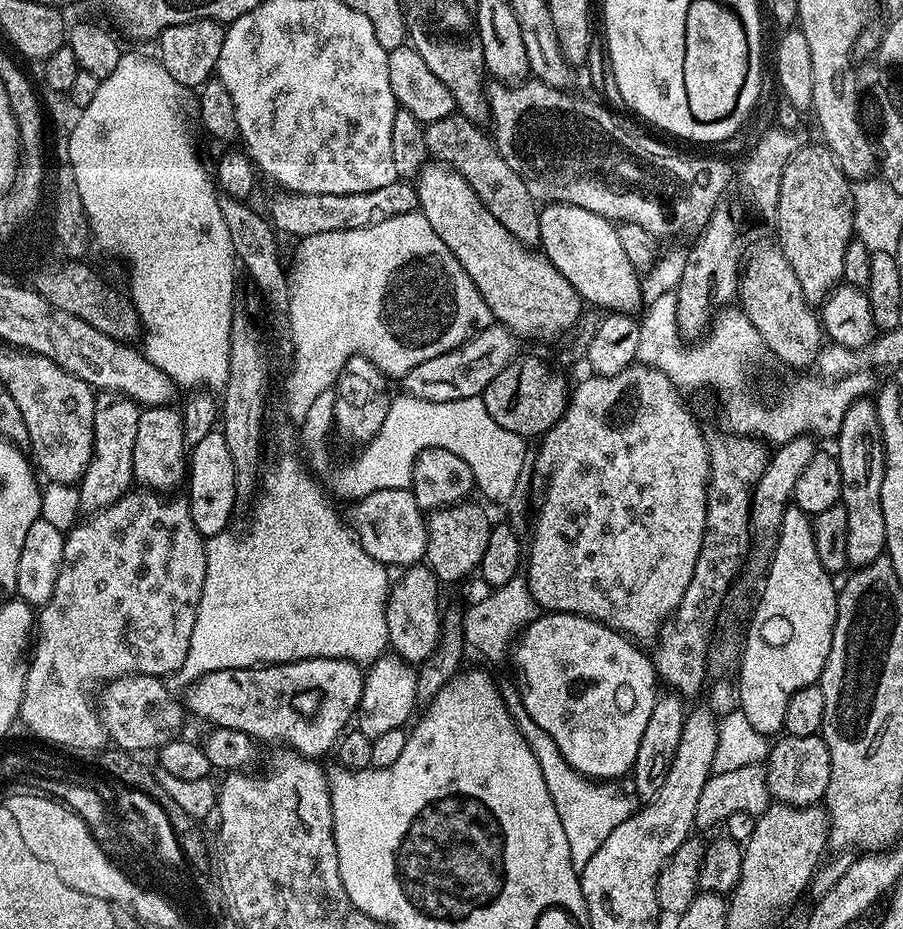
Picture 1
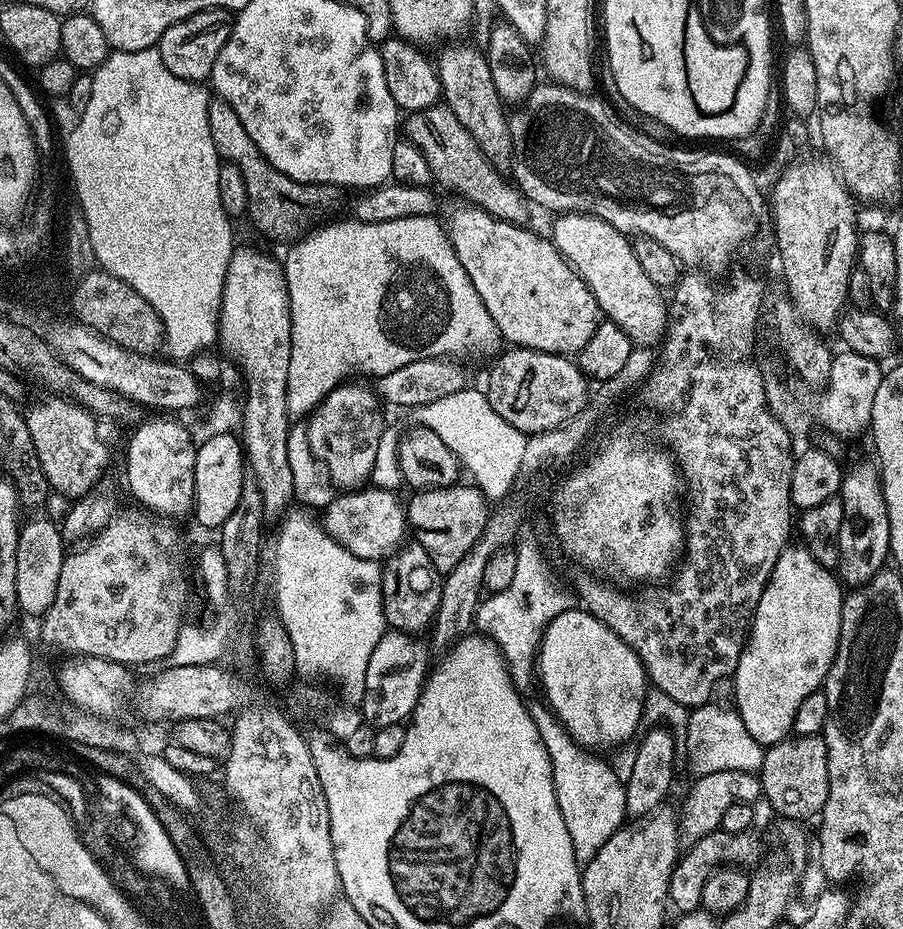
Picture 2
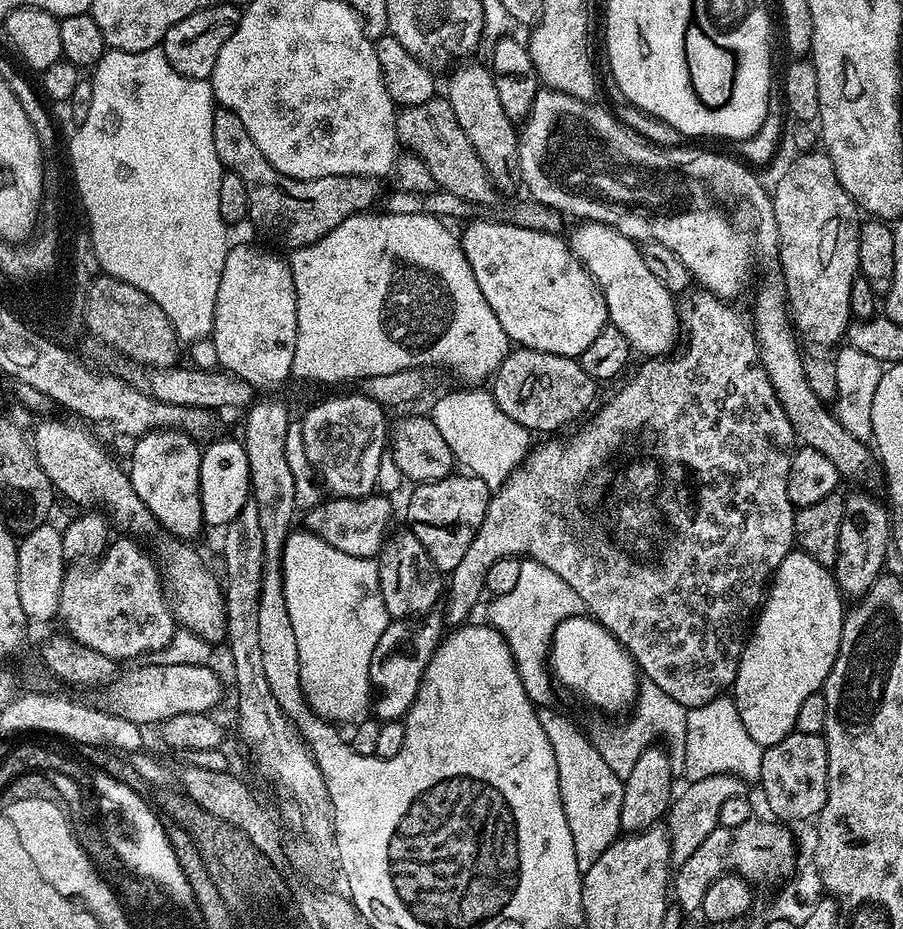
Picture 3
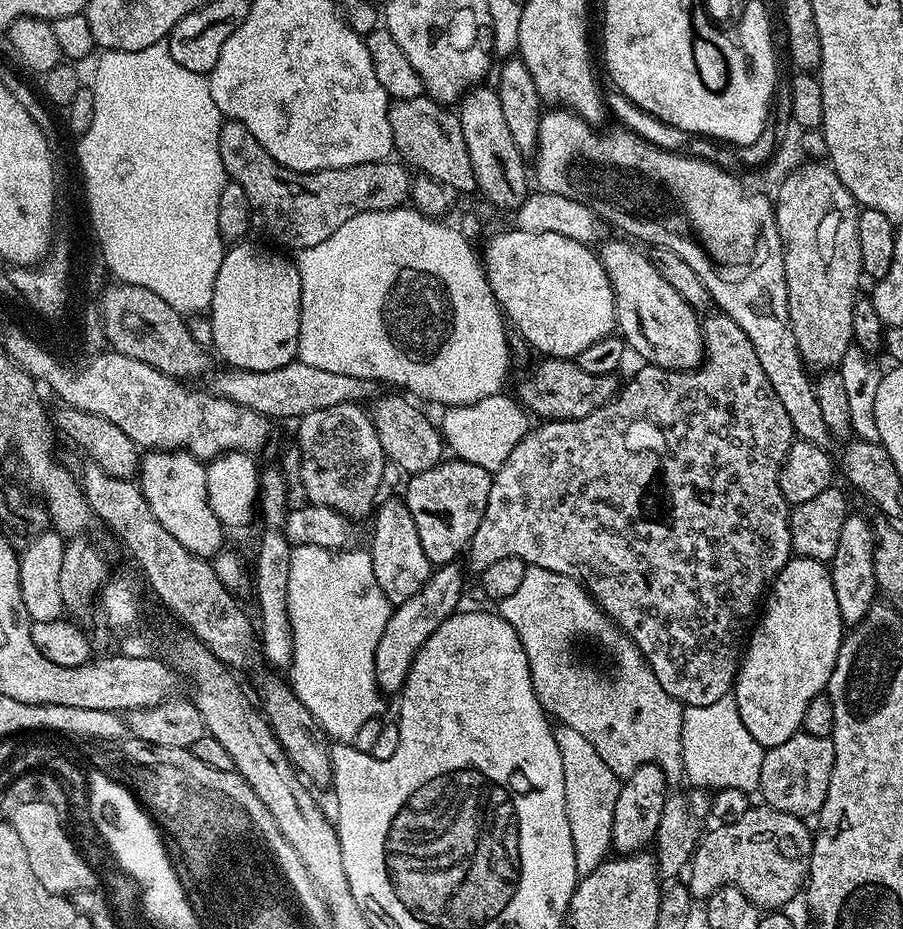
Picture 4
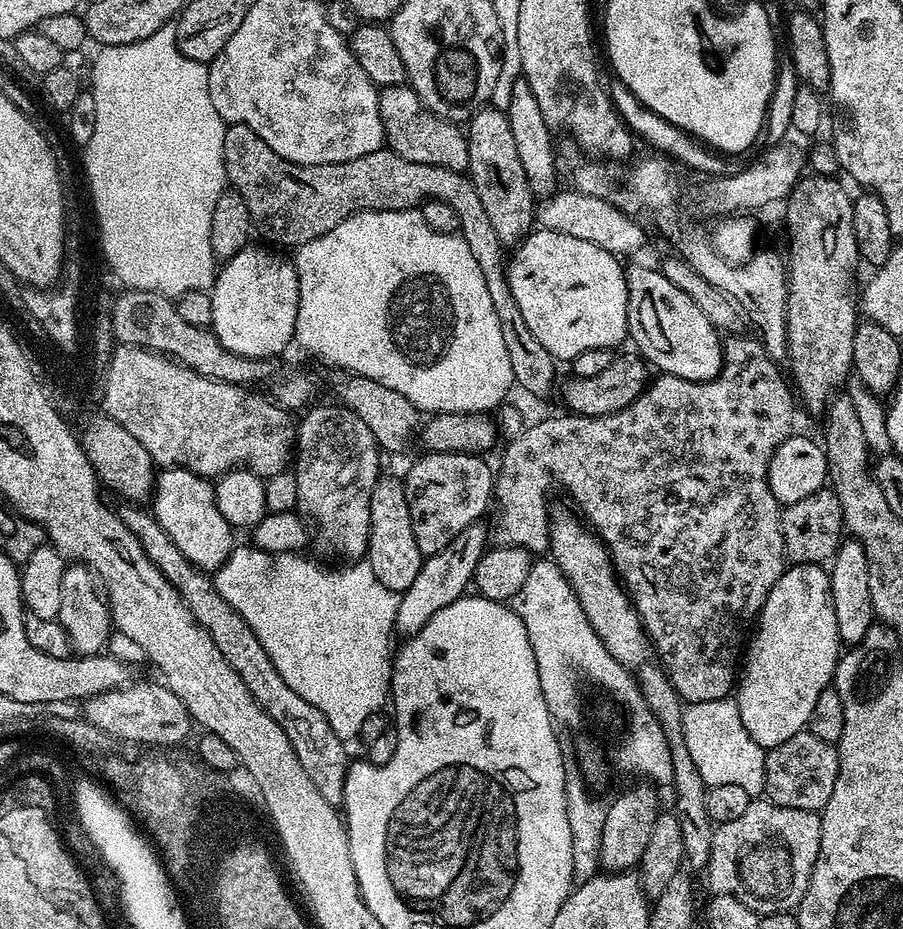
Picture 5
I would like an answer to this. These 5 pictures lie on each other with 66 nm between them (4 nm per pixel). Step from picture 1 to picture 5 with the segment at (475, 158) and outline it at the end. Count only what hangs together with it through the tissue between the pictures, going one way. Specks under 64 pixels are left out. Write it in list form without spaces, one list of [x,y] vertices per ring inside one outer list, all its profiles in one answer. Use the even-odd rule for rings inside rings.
[[[405,83],[381,87],[379,93],[384,138],[394,154],[402,154],[406,162],[422,162],[426,166],[442,166],[446,170],[467,173],[470,162],[468,137],[459,123],[434,114]]]

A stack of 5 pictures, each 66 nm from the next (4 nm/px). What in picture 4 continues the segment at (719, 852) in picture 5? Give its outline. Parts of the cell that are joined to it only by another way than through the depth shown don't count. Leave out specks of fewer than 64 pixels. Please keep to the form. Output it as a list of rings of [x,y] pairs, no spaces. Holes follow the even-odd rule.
[[[749,806],[746,810],[746,814],[742,814],[742,818],[738,818],[738,822],[730,822],[729,824],[716,824],[713,827],[713,832],[705,831],[703,835],[700,837],[699,844],[696,845],[696,852],[692,855],[691,860],[688,862],[688,867],[686,869],[686,883],[688,885],[688,892],[692,895],[693,901],[696,902],[704,902],[707,901],[707,898],[710,894],[714,894],[721,888],[722,886],[726,886],[729,884],[730,886],[734,886],[738,890],[742,890],[742,894],[746,894],[746,898],[750,898],[750,902],[754,902],[757,908],[761,910],[780,910],[785,906],[784,904],[788,904],[792,899],[796,896],[796,891],[803,889],[805,887],[807,878],[808,878],[808,863],[810,862],[810,858],[812,857],[812,842],[814,839],[813,833],[808,832],[808,828],[803,819],[799,816],[795,816],[794,814],[786,814],[785,812],[779,812],[778,810],[774,810],[773,808],[769,808],[767,806],[759,806],[760,808],[756,808],[756,806]]]

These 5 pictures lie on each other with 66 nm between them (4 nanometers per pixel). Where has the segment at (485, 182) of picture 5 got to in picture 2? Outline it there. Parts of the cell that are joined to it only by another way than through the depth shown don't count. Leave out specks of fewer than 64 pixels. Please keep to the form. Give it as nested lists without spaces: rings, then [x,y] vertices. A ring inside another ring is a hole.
[[[464,44],[457,48],[444,48],[440,57],[434,60],[434,69],[440,80],[443,103],[454,110],[454,118],[458,118],[458,122],[462,122],[466,130],[470,130],[474,142],[478,142],[491,164],[501,170],[511,169],[512,135],[508,129],[506,105],[500,99],[498,90],[494,90],[494,78],[490,78],[487,55],[481,49],[479,52]]]

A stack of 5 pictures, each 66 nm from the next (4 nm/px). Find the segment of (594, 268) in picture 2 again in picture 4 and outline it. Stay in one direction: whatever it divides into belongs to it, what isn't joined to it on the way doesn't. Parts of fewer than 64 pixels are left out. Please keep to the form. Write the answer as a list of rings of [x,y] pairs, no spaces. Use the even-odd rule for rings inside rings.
[[[624,238],[619,239],[605,239],[599,245],[601,248],[598,248],[600,261],[614,290],[619,335],[631,351],[633,348],[641,356],[641,361],[656,364],[660,368],[672,368],[676,372],[687,372],[689,368],[696,368],[704,362],[704,329],[697,309],[691,308],[686,302],[686,298],[682,298],[682,294],[678,294],[678,290],[674,290],[674,286],[667,284],[666,278],[662,278],[658,274],[658,270],[654,270],[647,255],[636,249],[639,247],[635,243]]]

